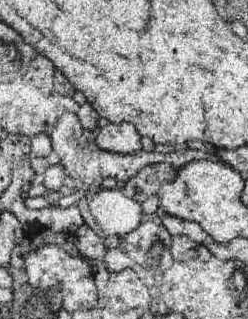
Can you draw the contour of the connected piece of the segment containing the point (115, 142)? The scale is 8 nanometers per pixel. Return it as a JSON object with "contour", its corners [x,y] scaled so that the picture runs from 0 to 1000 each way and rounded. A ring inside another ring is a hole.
{"contour":[[[500,382],[500,389],[435,389],[427,401],[403,408],[387,445],[427,476],[548,483],[548,476],[573,470],[573,426],[516,382]]]}

